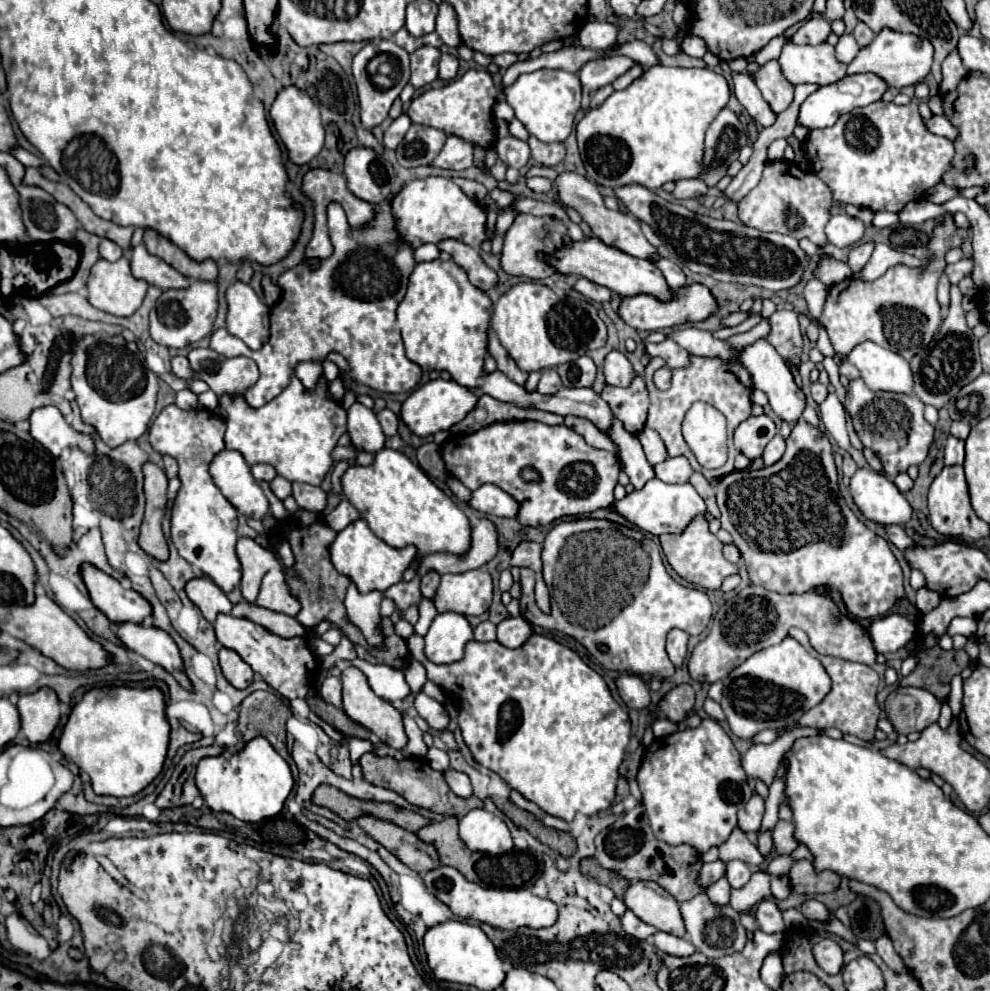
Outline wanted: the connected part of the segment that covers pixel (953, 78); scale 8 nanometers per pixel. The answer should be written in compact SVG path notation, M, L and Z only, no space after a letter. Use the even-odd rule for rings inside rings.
M957 51L949 53L949 57L945 57L943 61L943 83L941 83L941 93L953 91L957 87L957 83L967 75L969 71L965 69L961 57Z

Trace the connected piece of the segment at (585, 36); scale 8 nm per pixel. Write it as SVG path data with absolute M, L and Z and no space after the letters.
M587 21L579 31L579 41L587 49L607 49L617 43L619 27L609 21Z

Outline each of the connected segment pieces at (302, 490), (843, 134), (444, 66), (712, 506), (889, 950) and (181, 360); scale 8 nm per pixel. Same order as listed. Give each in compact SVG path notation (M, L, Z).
M293 483L293 497L301 509L313 513L323 513L327 507L327 493L309 483Z
M875 101L867 107L853 109L841 115L833 127L809 131L805 149L807 157L811 159L815 175L821 177L821 181L825 181L831 187L835 205L851 203L857 207L867 207L871 211L893 211L893 213L899 213L909 201L923 199L927 189L935 187L941 181L941 175L949 169L949 163L955 153L953 143L949 139L927 131L915 101L901 107L895 103Z
M443 53L443 55L441 55L441 61L439 61L439 77L441 77L443 81L451 81L451 79L455 79L457 71L459 71L459 61L457 61L457 57L453 57L453 55L449 55L449 53Z
M693 473L691 479L689 479L689 483L691 483L691 485L697 489L697 493L705 499L709 515L719 517L719 509L717 509L717 503L715 503L715 489L711 487L711 483L709 483L701 473Z
M881 935L875 941L875 947L877 947L877 955L885 961L885 965L889 965L889 969L893 969L893 973L909 973L905 969L905 963L901 961L901 957L895 953L893 943L891 943L891 939L887 935Z
M177 355L171 359L171 367L173 367L173 373L181 379L193 379L197 373L193 373L191 365L189 365L189 359L183 357L183 355Z

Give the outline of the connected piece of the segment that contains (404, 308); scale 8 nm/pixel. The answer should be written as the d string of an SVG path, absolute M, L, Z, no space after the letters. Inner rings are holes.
M435 259L429 263L415 265L413 277L409 277L409 289L397 307L397 321L405 341L407 357L423 371L449 371L457 383L471 389L479 389L479 393L487 393L499 401L513 403L523 409L541 409L559 415L577 415L589 419L599 427L599 431L607 433L619 445L619 459L623 471L629 475L631 485L635 489L643 489L645 483L655 477L653 467L647 463L637 437L623 429L623 425L613 417L609 405L593 389L563 387L553 395L541 395L539 391L529 393L525 387L513 385L513 381L509 381L509 377L505 377L505 373L501 371L485 373L483 363L487 355L485 341L491 321L491 299L485 291L469 283L465 271L453 259Z

